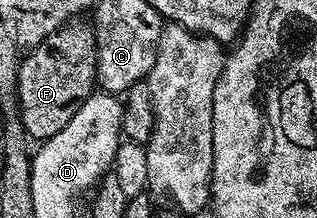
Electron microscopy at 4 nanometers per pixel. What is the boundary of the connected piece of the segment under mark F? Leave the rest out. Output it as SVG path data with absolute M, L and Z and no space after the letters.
M76 25L60 28L21 60L16 91L19 93L21 119L31 140L43 141L58 133L95 90L95 32L91 28L72 26Z

